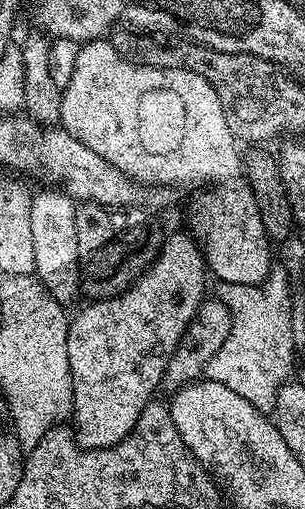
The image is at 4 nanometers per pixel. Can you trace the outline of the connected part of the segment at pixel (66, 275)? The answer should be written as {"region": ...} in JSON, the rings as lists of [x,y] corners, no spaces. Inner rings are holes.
{"region":[[[40,188],[30,198],[30,231],[34,244],[35,277],[40,279],[50,296],[61,304],[69,304],[82,294],[78,232],[76,231],[77,203],[55,188]]]}

